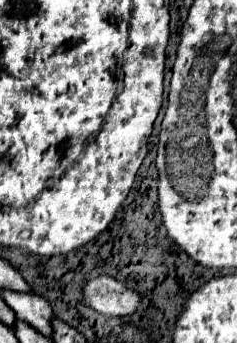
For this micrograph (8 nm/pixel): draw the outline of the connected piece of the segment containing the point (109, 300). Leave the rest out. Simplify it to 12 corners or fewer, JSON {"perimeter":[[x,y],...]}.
{"perimeter":[[95,277],[83,299],[109,317],[133,315],[139,293],[113,277]]}

